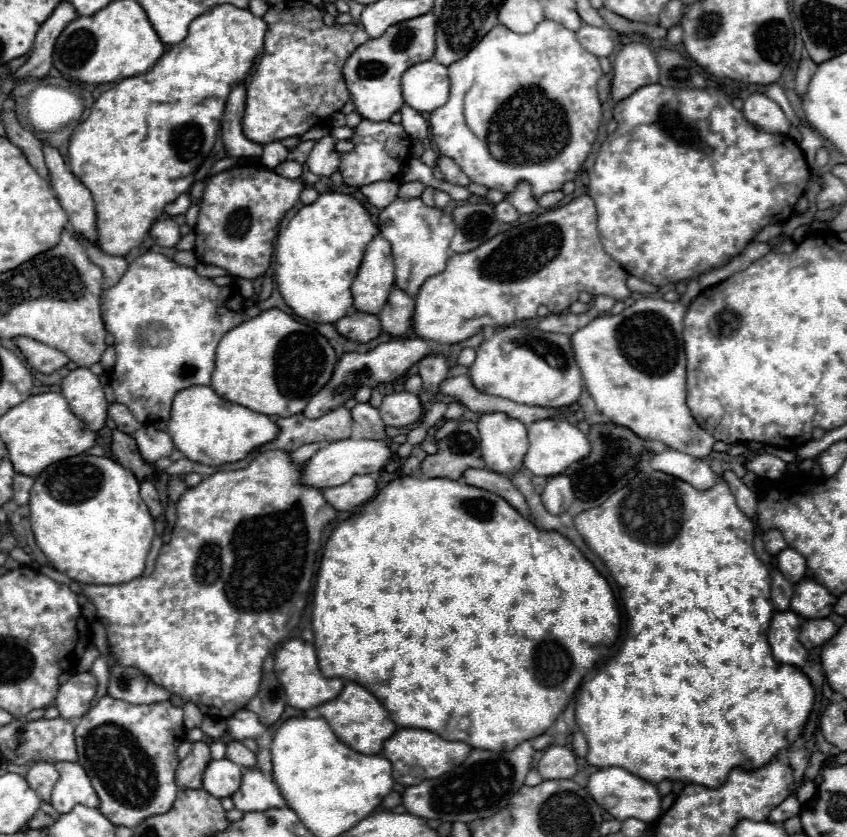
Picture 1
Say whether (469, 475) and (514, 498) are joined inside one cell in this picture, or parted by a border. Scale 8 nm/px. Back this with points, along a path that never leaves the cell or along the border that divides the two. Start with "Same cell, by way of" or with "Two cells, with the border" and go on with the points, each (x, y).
Same cell, by way of (494, 483)

